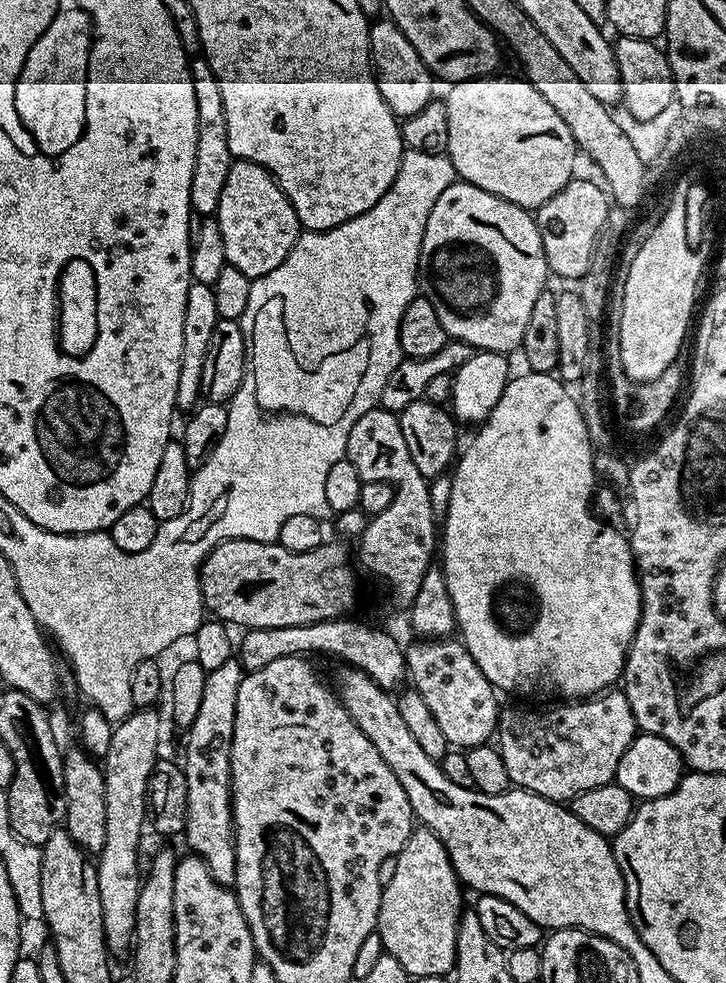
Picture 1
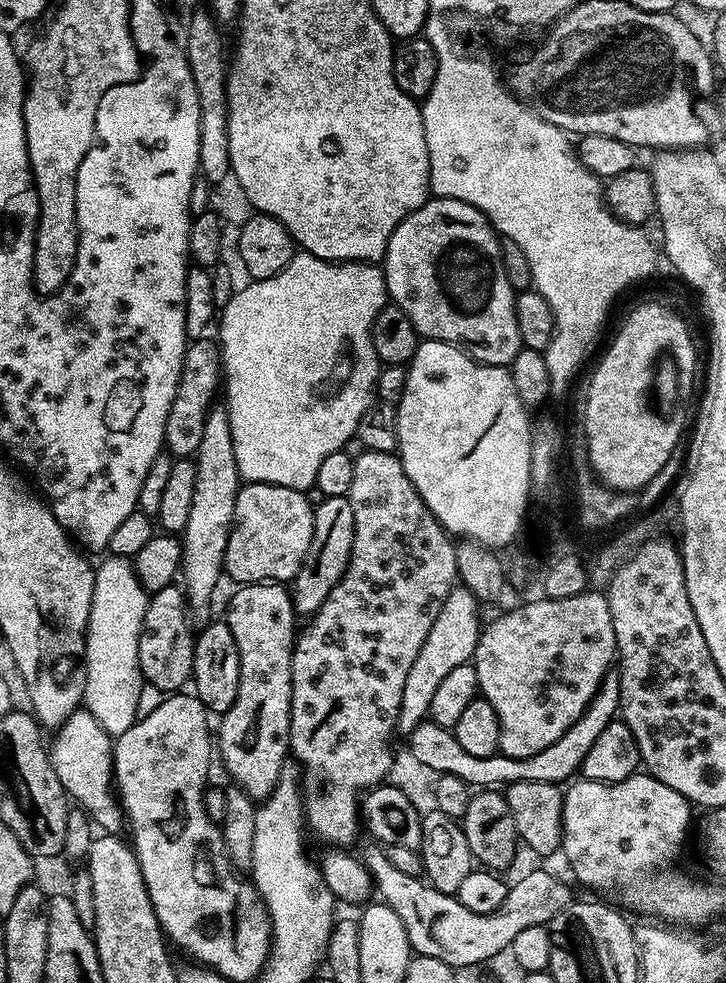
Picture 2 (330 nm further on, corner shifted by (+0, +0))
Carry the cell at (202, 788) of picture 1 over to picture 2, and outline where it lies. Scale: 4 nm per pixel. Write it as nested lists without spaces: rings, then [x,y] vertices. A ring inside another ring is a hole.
[[[265,582],[246,584],[235,589],[228,604],[226,623],[238,646],[240,673],[238,674],[238,698],[234,706],[219,717],[218,760],[224,763],[232,775],[231,783],[243,790],[253,801],[263,802],[274,790],[282,766],[289,759],[288,735],[290,734],[290,710],[292,709],[292,647],[298,635],[298,613],[292,603],[292,592],[283,583]]]

